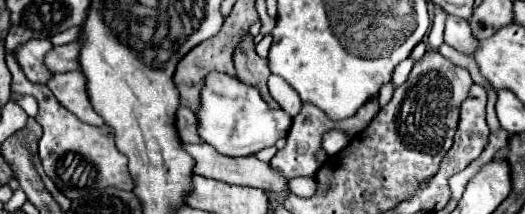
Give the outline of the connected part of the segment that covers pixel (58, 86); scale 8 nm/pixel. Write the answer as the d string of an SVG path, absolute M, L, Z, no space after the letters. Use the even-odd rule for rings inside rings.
M71 71L71 73L53 75L53 79L47 83L47 87L53 91L57 101L63 107L67 107L73 115L77 115L83 123L103 125L101 115L95 113L95 109L93 109L93 105L89 101L83 73Z

